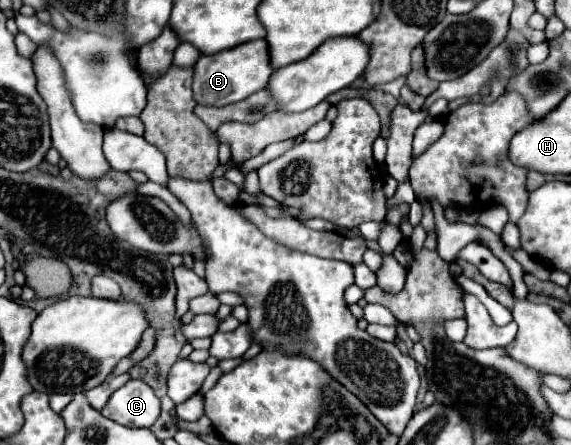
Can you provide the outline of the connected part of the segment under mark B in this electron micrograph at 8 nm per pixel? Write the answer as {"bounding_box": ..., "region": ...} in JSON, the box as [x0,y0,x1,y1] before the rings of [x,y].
{"bounding_box":[193,39,273,107],"region":[[[265,39],[241,43],[233,47],[231,51],[221,51],[217,55],[201,55],[193,67],[193,99],[199,105],[209,107],[223,107],[235,101],[241,101],[249,97],[251,93],[265,89],[269,83],[269,77],[273,73],[269,65],[269,53]]]}

